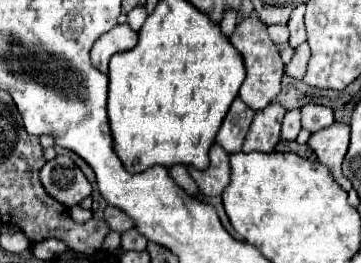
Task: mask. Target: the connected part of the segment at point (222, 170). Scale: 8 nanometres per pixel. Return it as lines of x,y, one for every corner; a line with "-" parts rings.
215,142
209,150
209,160
209,168
197,170
195,166
187,166
187,172
205,196
219,196
229,184
229,154

